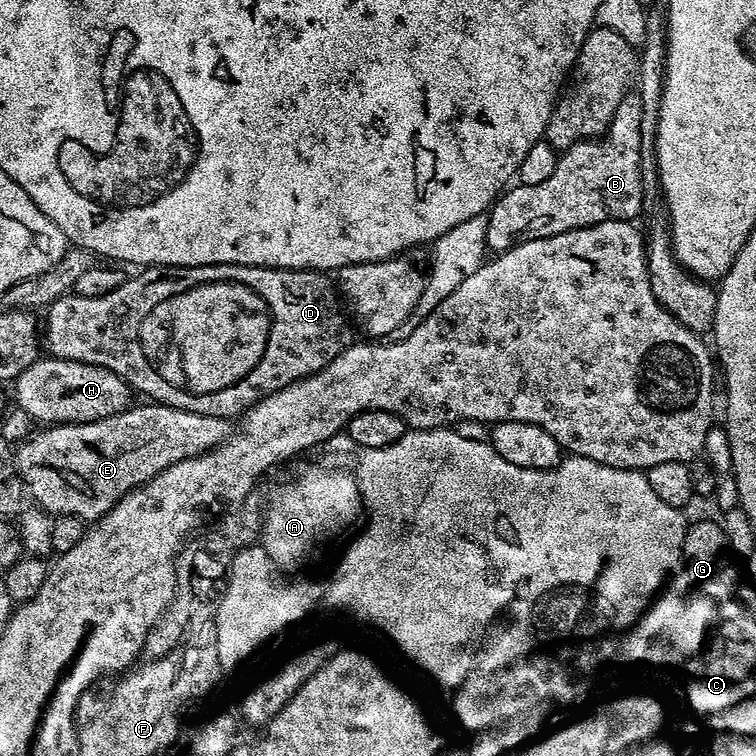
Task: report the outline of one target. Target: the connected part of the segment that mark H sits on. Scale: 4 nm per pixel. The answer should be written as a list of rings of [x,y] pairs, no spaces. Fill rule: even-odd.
[[[44,354],[30,360],[17,372],[15,403],[26,410],[33,421],[42,424],[98,420],[129,407],[131,401],[132,390],[123,376],[89,361],[60,359]]]

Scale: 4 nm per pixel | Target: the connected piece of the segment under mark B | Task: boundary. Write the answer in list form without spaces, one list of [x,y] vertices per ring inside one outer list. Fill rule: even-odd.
[[[629,90],[618,102],[618,110],[614,110],[614,118],[607,132],[599,138],[579,140],[559,153],[554,174],[546,178],[546,182],[537,184],[517,183],[511,190],[496,197],[493,205],[486,212],[488,229],[485,232],[487,247],[499,254],[521,238],[543,236],[554,232],[564,232],[567,228],[587,227],[589,224],[600,224],[603,220],[632,220],[641,215],[642,175],[640,157],[644,144],[644,100]]]

